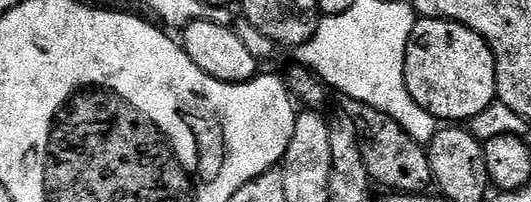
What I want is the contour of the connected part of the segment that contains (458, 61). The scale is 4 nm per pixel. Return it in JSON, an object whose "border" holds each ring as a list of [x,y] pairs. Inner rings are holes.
{"border":[[[417,19],[406,46],[404,81],[412,97],[440,122],[470,122],[498,100],[496,59],[490,46],[473,28],[456,20]]]}

